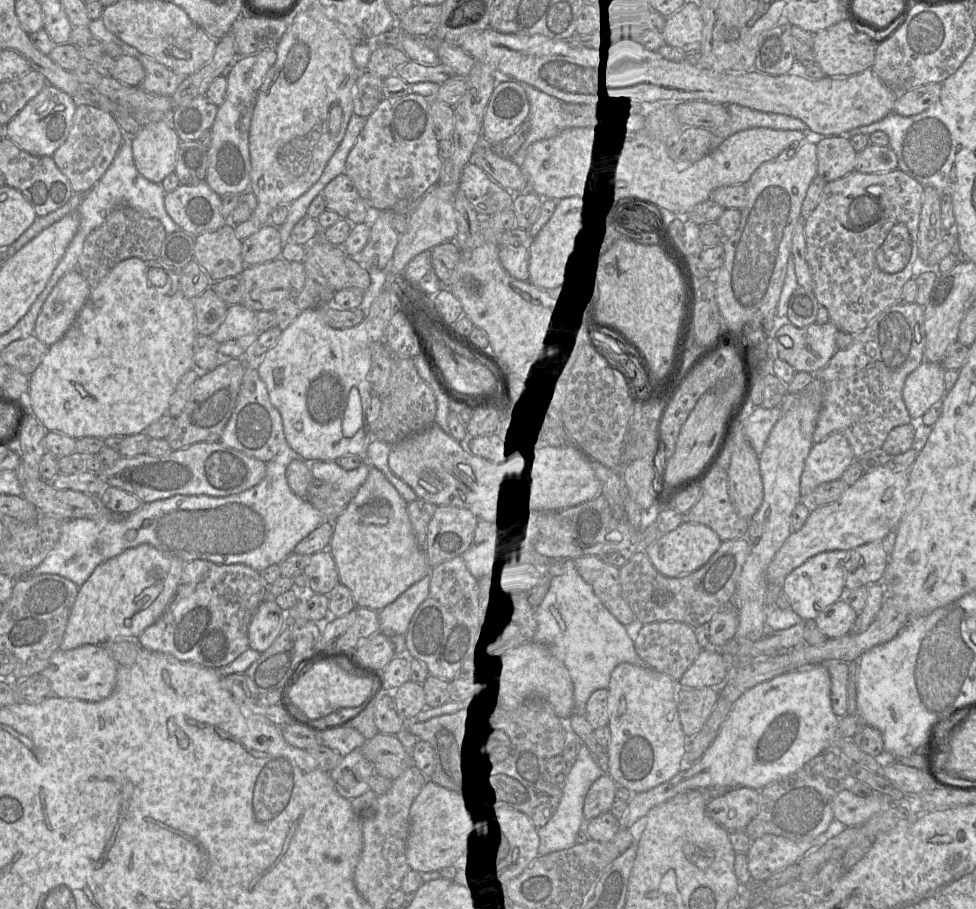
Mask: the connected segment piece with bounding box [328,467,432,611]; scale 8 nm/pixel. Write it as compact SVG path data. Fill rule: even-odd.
M371 467L365 482L356 491L347 508L334 521L334 532L328 549L335 560L340 583L350 590L356 606L380 611L411 585L431 573L432 567L428 564L426 554L416 542L407 506L408 503L384 473Z

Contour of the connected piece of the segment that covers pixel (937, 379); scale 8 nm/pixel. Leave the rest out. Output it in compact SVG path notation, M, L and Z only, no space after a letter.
M924 360L907 376L902 397L912 421L919 421L930 407L942 401L946 394L945 371L941 362Z

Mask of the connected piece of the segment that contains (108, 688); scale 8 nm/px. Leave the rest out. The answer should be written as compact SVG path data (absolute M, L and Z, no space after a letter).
M85 644L71 650L57 649L41 672L49 681L52 695L98 702L108 697L116 685L118 664L102 645Z

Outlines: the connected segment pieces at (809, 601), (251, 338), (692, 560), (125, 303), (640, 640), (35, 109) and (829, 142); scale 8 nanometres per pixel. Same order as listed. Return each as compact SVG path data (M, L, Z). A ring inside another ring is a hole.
M849 551L821 552L787 575L782 592L787 596L791 609L805 622L814 621L827 607L845 597L846 561Z
M238 303L228 306L224 322L210 336L217 342L218 350L221 355L241 358L248 347L257 340L259 335L260 332L256 323L256 312Z
M683 521L676 529L660 535L659 538L645 548L651 563L666 577L680 577L690 574L705 565L718 550L722 540L709 527L700 523Z
M137 257L128 258L116 264L113 269L91 289L85 305L79 312L72 326L58 342L49 347L41 363L29 376L31 409L47 431L53 432L58 430L75 439L83 437L105 439L114 435L128 436L143 433L150 424L164 414L168 414L170 398L181 377L194 367L193 345L198 335L195 327L195 310L193 300L186 298L181 292L180 287L170 296L158 292L156 287L150 285L148 282L146 271L147 266L145 261Z
M675 621L643 624L634 646L637 654L648 667L670 676L677 682L702 651L694 628Z
M47 84L5 125L5 136L32 155L52 156L67 139L76 108L77 102L72 96Z
M826 136L817 146L817 175L826 182L839 179L855 170L857 152L850 139Z

